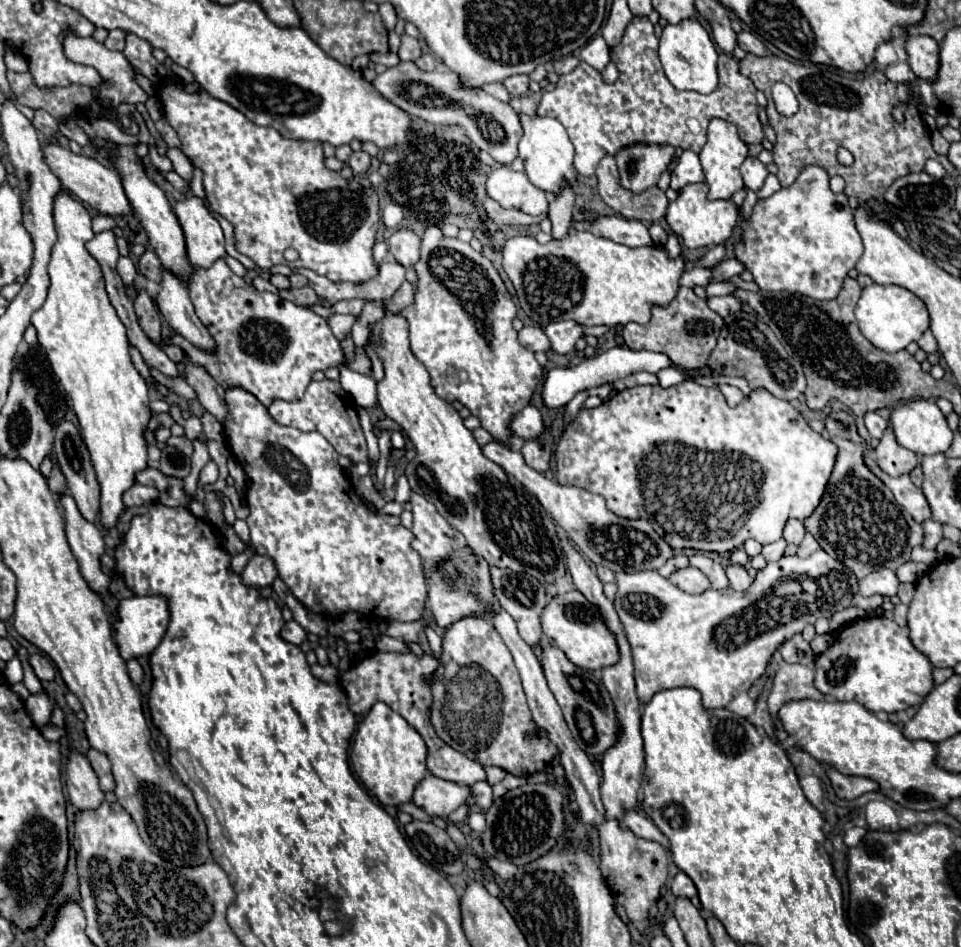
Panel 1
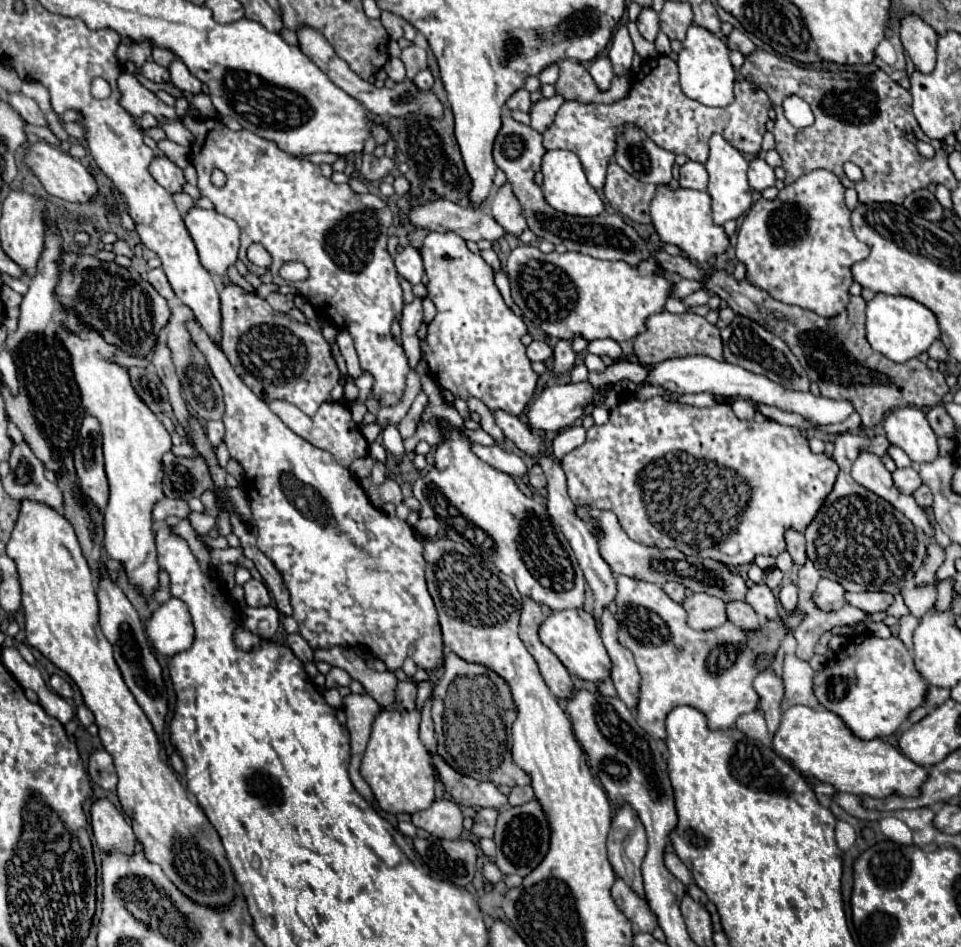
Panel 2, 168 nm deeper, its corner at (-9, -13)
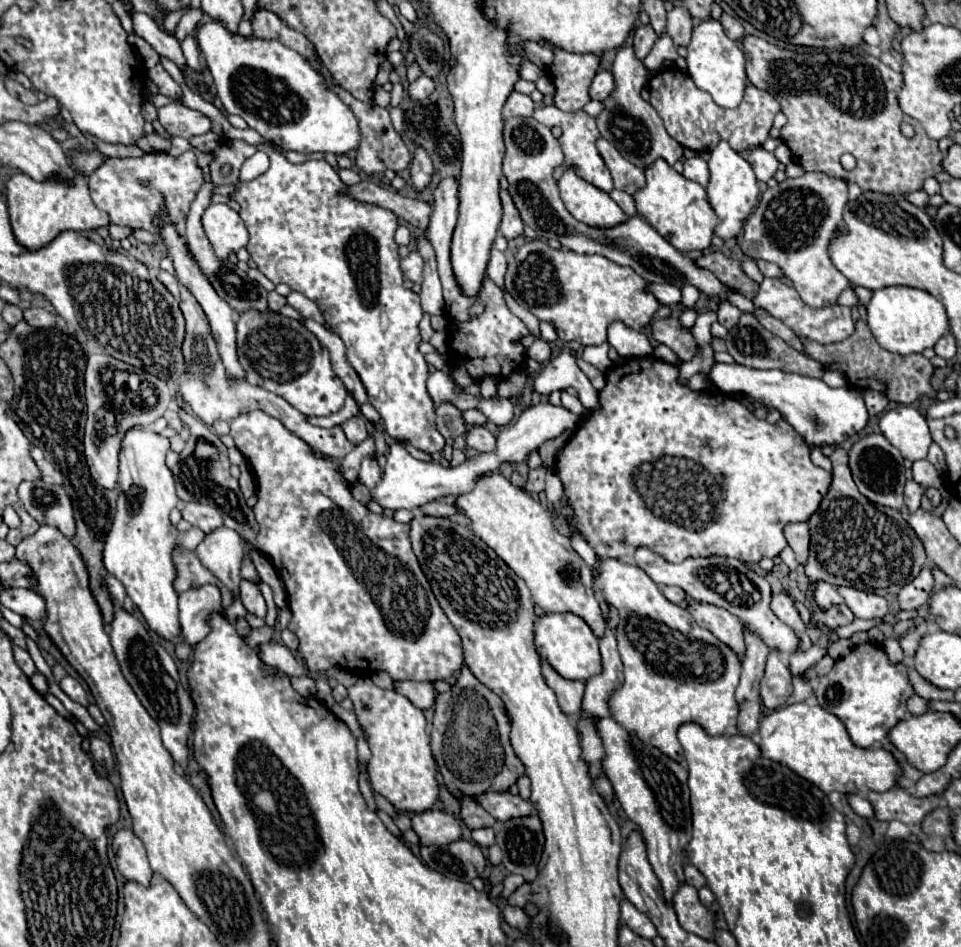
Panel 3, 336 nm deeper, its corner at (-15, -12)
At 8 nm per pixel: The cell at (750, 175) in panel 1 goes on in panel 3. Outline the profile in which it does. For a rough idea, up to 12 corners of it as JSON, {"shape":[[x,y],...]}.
{"shape":[[762,146],[750,152],[748,162],[760,182],[778,170],[778,160]]}

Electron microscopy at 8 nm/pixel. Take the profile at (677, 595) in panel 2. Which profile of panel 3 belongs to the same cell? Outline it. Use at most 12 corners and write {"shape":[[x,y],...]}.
{"shape":[[664,586],[664,594],[670,602],[682,604],[686,598],[682,588]]}

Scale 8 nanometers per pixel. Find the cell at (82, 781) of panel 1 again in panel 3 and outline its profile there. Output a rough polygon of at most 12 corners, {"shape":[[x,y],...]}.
{"shape":[[118,830],[112,850],[124,878],[150,884],[142,840]]}

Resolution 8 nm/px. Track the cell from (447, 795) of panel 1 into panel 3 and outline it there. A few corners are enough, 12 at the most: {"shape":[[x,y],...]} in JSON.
{"shape":[[442,810],[412,816],[422,844],[448,844],[462,822]]}

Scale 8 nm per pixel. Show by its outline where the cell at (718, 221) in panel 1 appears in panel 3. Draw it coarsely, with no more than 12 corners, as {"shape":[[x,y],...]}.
{"shape":[[664,160],[634,196],[676,250],[708,250],[718,216],[706,190]]}

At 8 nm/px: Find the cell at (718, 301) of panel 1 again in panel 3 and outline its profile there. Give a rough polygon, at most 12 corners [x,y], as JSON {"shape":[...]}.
{"shape":[[728,302],[718,306],[718,322],[728,330],[740,318],[740,310]]}

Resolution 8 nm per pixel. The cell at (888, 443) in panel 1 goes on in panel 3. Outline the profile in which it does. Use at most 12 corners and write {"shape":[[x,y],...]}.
{"shape":[[906,480],[904,502],[908,512],[920,508],[924,488],[916,480]]}

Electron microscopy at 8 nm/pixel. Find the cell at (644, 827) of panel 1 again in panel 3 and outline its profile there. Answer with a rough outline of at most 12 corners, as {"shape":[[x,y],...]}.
{"shape":[[692,864],[684,866],[686,884],[702,888],[706,878]]}

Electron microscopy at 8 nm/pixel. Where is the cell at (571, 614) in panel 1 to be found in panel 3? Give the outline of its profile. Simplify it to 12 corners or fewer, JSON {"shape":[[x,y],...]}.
{"shape":[[544,614],[534,644],[560,676],[602,672],[598,638],[576,614]]}

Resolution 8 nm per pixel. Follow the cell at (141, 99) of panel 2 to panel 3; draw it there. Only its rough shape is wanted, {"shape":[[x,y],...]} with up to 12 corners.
{"shape":[[180,104],[158,108],[158,120],[172,136],[210,132],[202,112]]}

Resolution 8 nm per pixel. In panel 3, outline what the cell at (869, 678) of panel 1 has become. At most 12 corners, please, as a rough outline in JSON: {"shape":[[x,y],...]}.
{"shape":[[874,642],[818,678],[818,704],[860,748],[914,696],[904,662]]}

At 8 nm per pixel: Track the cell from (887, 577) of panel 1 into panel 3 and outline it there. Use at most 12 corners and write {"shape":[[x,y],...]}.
{"shape":[[846,586],[838,588],[856,618],[882,618],[884,596]]}

